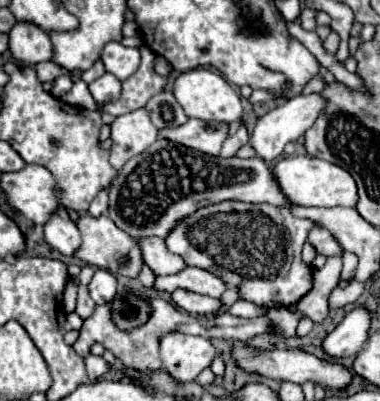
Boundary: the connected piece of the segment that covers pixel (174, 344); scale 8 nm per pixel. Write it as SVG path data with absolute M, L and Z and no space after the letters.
M166 333L160 337L160 359L164 369L180 383L194 381L202 369L210 367L216 349L206 337L186 333Z

